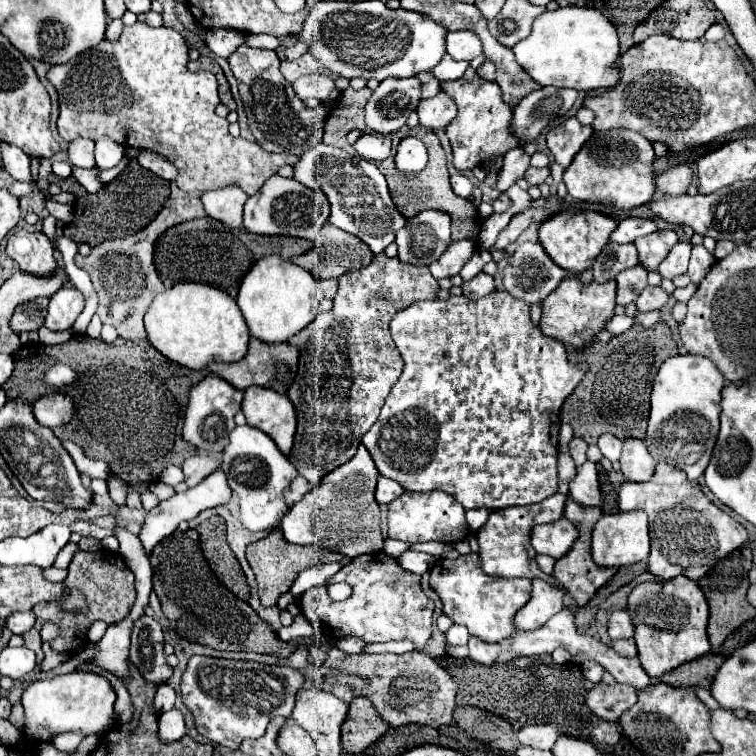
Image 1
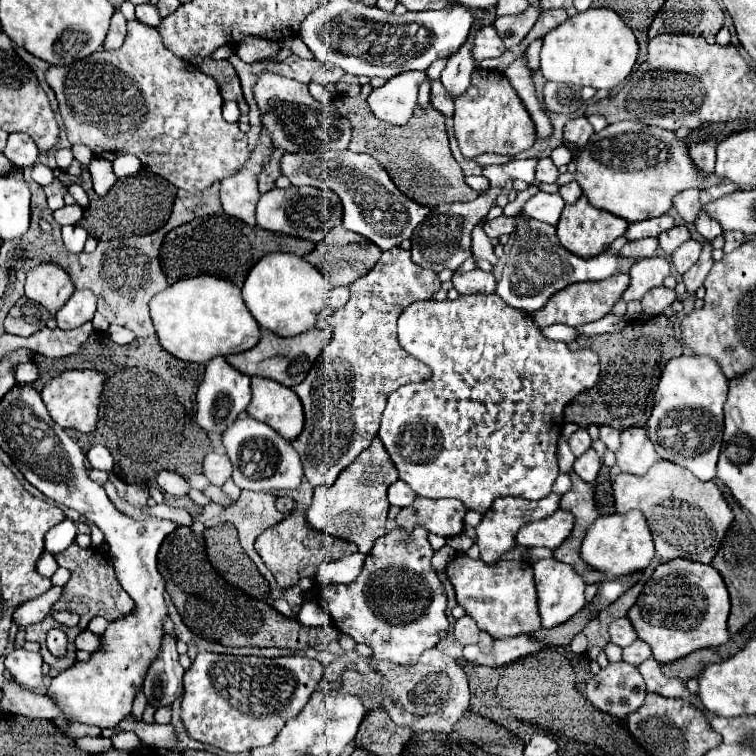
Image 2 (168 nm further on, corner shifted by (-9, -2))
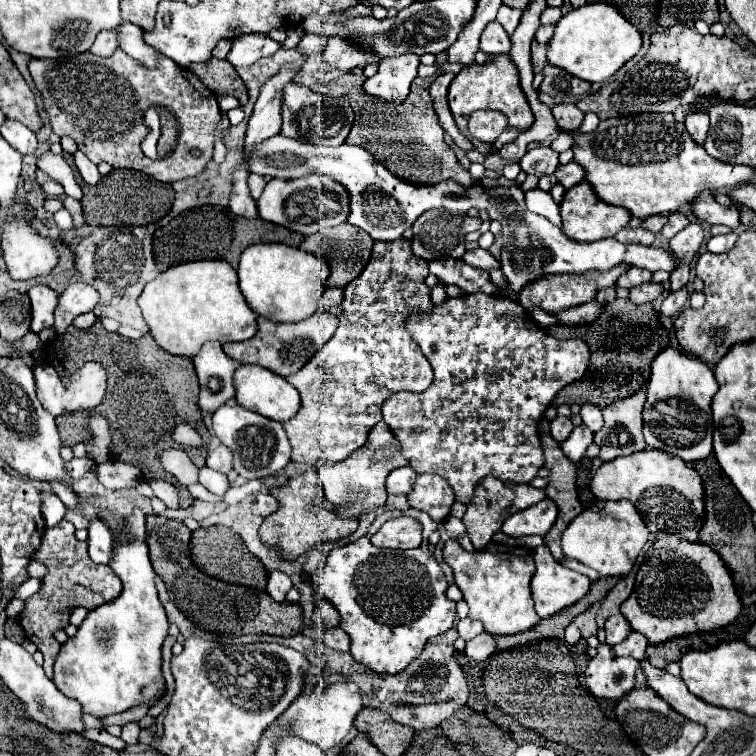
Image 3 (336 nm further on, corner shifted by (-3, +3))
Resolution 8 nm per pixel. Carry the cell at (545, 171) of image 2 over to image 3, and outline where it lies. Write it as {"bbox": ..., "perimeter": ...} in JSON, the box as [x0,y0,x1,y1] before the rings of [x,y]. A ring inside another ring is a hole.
{"bbox":[519,146,559,176],"perimeter":[[[539,146],[539,148],[527,150],[527,154],[521,158],[519,164],[525,174],[535,174],[535,176],[553,174],[559,166],[559,152],[555,152],[549,146]]]}

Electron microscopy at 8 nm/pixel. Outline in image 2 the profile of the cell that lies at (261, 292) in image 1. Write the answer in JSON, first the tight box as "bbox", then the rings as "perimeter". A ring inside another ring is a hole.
{"bbox":[243,253,331,337],"perimeter":[[[269,253],[251,269],[243,285],[243,301],[255,321],[279,337],[295,337],[315,327],[331,285],[301,257],[289,253]]]}

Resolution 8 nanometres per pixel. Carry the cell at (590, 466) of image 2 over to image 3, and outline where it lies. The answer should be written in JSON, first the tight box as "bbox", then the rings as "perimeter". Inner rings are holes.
{"bbox":[561,426,593,462],"perimeter":[[[575,426],[569,438],[561,442],[561,450],[571,462],[579,462],[585,456],[585,450],[591,442],[593,442],[593,432],[585,426]]]}

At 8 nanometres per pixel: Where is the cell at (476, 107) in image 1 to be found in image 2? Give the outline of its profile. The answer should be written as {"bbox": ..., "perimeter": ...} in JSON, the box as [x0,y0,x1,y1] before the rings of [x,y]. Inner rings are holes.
{"bbox":[455,73,535,159],"perimeter":[[[483,73],[465,93],[455,101],[455,137],[465,159],[475,159],[483,153],[517,155],[535,143],[535,125],[501,73]]]}

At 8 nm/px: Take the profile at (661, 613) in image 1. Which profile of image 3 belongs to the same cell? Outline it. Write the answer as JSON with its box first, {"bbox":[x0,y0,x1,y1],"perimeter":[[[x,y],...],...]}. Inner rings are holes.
{"bbox":[621,534,741,644],"perimeter":[[[663,534],[645,552],[635,590],[621,604],[621,614],[649,644],[661,644],[677,636],[723,628],[737,618],[741,608],[731,570],[713,548],[703,542],[689,542],[677,534]]]}

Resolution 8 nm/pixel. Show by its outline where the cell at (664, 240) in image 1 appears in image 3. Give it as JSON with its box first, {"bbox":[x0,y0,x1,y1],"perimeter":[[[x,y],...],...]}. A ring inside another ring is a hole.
{"bbox":[661,212,689,238],"perimeter":[[[673,212],[673,214],[669,214],[669,222],[663,226],[661,234],[663,234],[665,238],[673,238],[673,236],[675,236],[679,230],[683,230],[687,224],[689,224],[689,218],[687,218],[683,212]]]}

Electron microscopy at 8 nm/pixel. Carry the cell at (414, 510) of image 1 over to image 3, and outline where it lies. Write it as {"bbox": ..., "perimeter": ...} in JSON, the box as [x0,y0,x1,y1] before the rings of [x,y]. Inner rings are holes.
{"bbox":[407,474,455,522],"perimeter":[[[419,474],[413,490],[407,494],[407,502],[411,508],[427,512],[435,522],[443,522],[449,516],[455,496],[441,476]]]}

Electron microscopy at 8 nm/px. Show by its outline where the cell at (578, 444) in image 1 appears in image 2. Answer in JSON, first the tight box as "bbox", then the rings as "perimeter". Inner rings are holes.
{"bbox":[569,429,591,457],"perimeter":[[[579,429],[577,433],[573,433],[571,439],[569,439],[569,447],[571,447],[571,451],[573,451],[575,457],[581,457],[587,449],[591,449],[591,437],[589,437],[589,433],[585,429]]]}

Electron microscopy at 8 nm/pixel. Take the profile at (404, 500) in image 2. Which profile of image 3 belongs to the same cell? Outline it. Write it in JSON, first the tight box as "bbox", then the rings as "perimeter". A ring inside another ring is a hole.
{"bbox":[387,466,417,494],"perimeter":[[[403,466],[403,468],[397,468],[393,470],[389,476],[387,476],[387,492],[389,494],[409,494],[411,488],[413,488],[413,482],[415,482],[417,474],[413,468],[409,466]]]}

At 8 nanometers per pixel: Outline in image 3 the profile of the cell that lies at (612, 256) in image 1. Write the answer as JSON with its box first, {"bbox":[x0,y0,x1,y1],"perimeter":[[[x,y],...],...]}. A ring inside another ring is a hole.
{"bbox":[615,228,655,246],"perimeter":[[[623,228],[621,232],[615,234],[615,238],[619,242],[629,242],[629,244],[645,244],[645,246],[651,246],[653,240],[655,240],[655,234],[645,230],[645,228]]]}

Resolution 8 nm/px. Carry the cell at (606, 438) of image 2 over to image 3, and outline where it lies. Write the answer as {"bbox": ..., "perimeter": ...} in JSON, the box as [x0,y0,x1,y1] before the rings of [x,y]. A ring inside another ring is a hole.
{"bbox":[581,404,603,432],"perimeter":[[[583,404],[583,406],[581,406],[581,418],[583,418],[583,424],[585,424],[589,430],[597,432],[597,428],[601,428],[601,420],[603,420],[601,408],[597,408],[597,406],[593,406],[593,404]]]}

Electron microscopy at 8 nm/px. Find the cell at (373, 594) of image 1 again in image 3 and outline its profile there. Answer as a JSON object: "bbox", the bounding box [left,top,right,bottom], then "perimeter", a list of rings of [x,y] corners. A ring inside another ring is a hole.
{"bbox":[321,510,455,672],"perimeter":[[[389,510],[375,518],[363,538],[333,548],[327,558],[327,566],[321,572],[321,592],[335,604],[341,614],[339,626],[351,638],[351,656],[373,672],[403,672],[403,668],[409,666],[421,654],[421,648],[427,644],[429,638],[445,634],[455,622],[455,602],[445,596],[449,584],[435,556],[427,548],[427,538],[433,530],[437,530],[437,524],[421,510]],[[395,516],[417,516],[417,520],[423,524],[423,544],[417,550],[379,550],[369,542],[369,538],[383,526],[383,522]]]}

